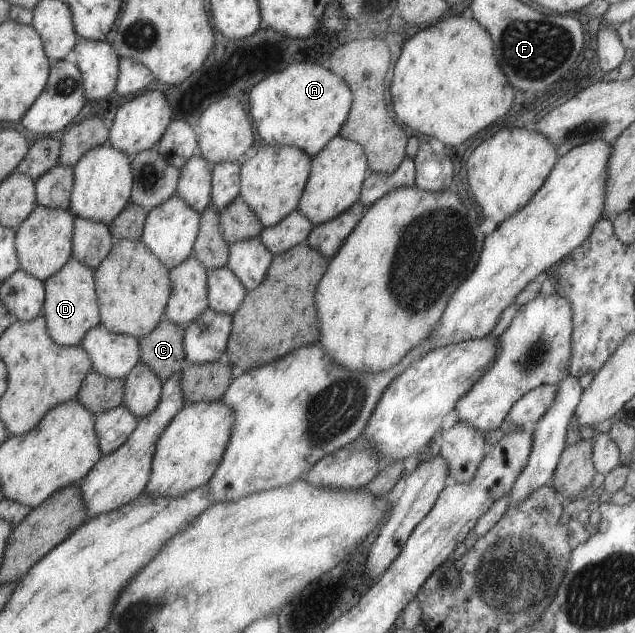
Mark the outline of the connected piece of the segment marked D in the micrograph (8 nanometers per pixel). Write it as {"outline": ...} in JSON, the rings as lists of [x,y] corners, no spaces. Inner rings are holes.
{"outline":[[[71,256],[57,273],[43,282],[46,293],[43,315],[51,339],[62,346],[74,346],[81,343],[84,335],[100,323],[100,305],[94,269],[75,256]]]}

